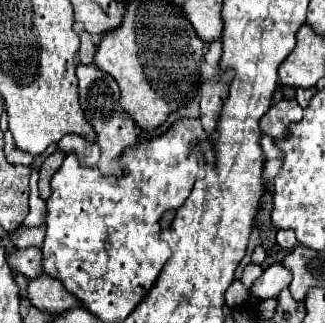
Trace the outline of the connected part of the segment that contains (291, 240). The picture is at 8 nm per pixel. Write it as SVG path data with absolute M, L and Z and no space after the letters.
M280 230L278 232L278 246L284 250L290 250L296 246L296 236L290 230Z

